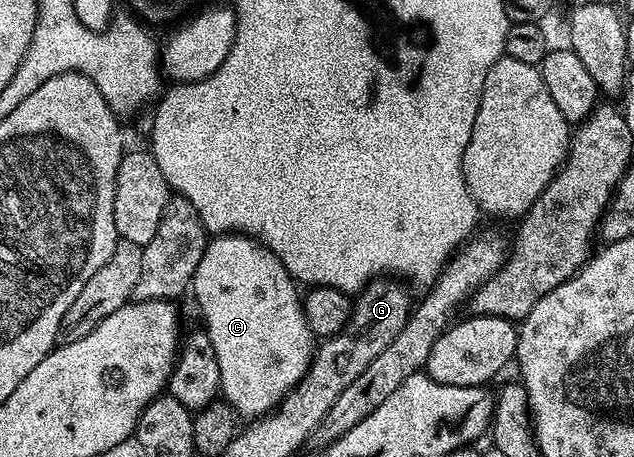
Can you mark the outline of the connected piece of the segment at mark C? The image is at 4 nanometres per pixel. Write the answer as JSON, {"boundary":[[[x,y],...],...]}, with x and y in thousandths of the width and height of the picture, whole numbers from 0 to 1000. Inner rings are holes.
{"boundary":[[[375,510],[338,516],[317,562],[317,580],[311,580],[311,597],[301,608],[300,635],[308,637],[320,687],[319,713],[330,746],[336,746],[342,799],[349,799],[350,871],[379,910],[391,908],[391,919],[401,921],[435,897],[440,880],[483,825],[491,783],[497,779],[500,737],[481,702],[470,632],[467,613],[423,540],[393,514]]]}

